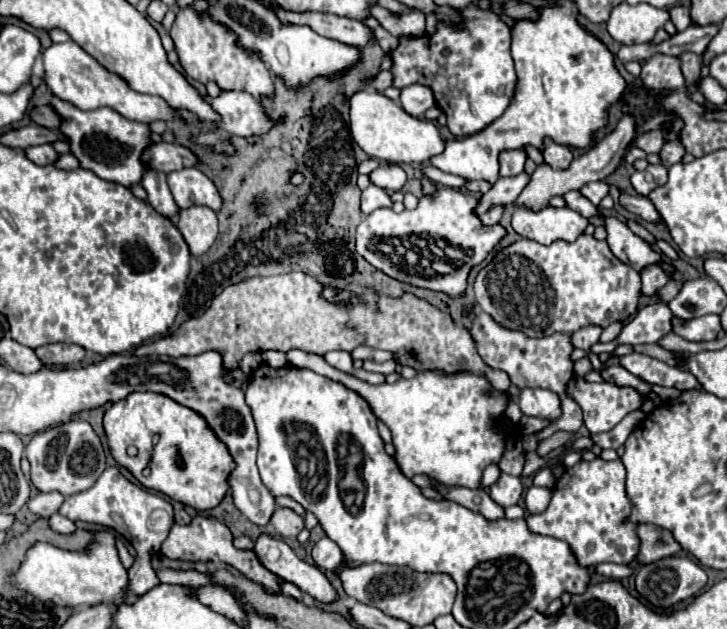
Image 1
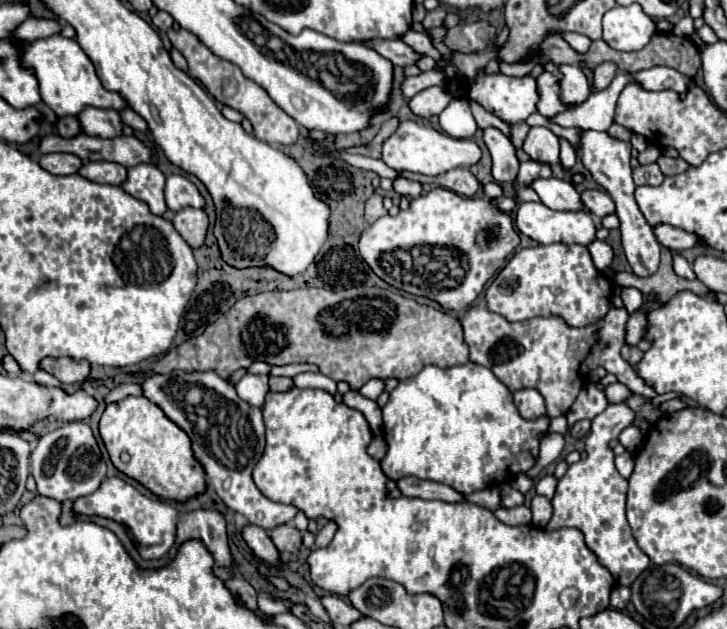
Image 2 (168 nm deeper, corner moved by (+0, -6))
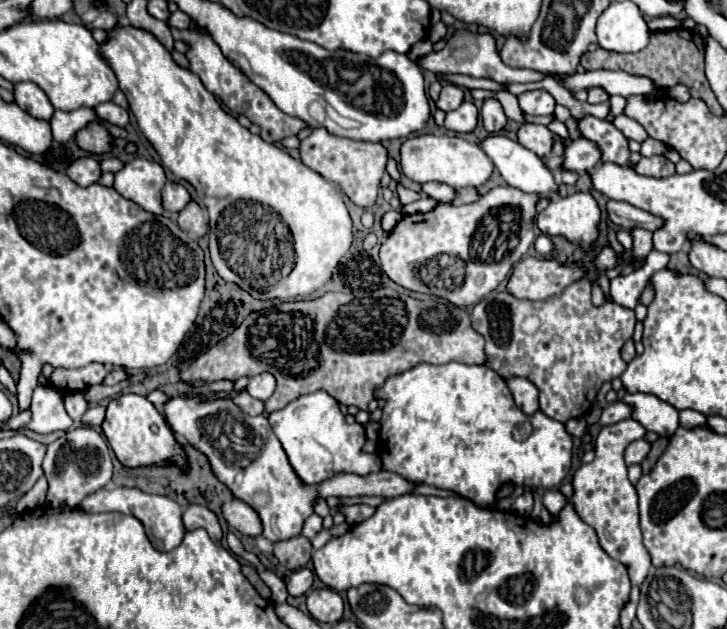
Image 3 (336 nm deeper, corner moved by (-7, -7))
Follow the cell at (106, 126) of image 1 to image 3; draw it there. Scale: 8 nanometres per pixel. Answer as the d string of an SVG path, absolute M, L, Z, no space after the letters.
M108 101L108 103L100 103L96 109L96 115L100 121L106 121L106 123L114 123L118 127L126 127L128 125L128 111L118 107L116 103Z

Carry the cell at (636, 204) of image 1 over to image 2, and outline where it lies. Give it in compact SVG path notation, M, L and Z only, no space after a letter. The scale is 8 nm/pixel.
M667 224L657 226L653 232L655 232L657 240L659 240L663 246L667 246L669 250L675 250L675 252L689 250L689 248L695 248L695 246L705 246L705 242L703 242L701 236L691 234L691 232L685 232L685 230L681 230L681 228L667 226Z

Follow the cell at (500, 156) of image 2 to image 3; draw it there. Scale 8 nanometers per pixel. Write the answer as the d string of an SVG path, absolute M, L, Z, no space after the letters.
M496 99L484 101L484 107L480 111L480 117L482 117L484 129L488 133L500 133L506 127L506 121L508 121L506 115L504 115L504 111L502 111L502 105Z

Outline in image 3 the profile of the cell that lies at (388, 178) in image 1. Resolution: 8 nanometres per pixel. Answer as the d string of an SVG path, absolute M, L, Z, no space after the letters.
M424 183L422 185L422 193L426 193L428 197L436 199L436 201L452 201L456 197L456 191L450 187L450 185L444 185L444 183Z

